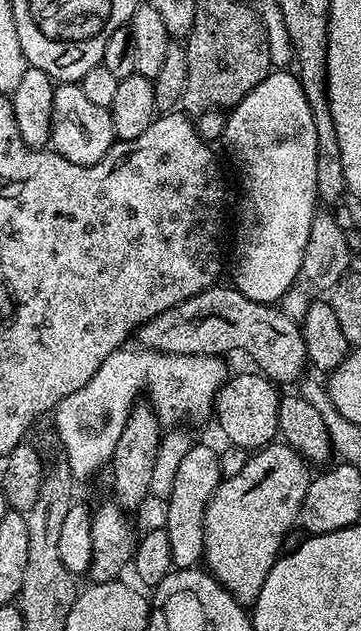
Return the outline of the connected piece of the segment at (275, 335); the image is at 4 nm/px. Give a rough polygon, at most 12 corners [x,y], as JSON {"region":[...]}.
{"region":[[233,286],[139,326],[141,347],[247,352],[275,385],[308,368],[302,324]]}

